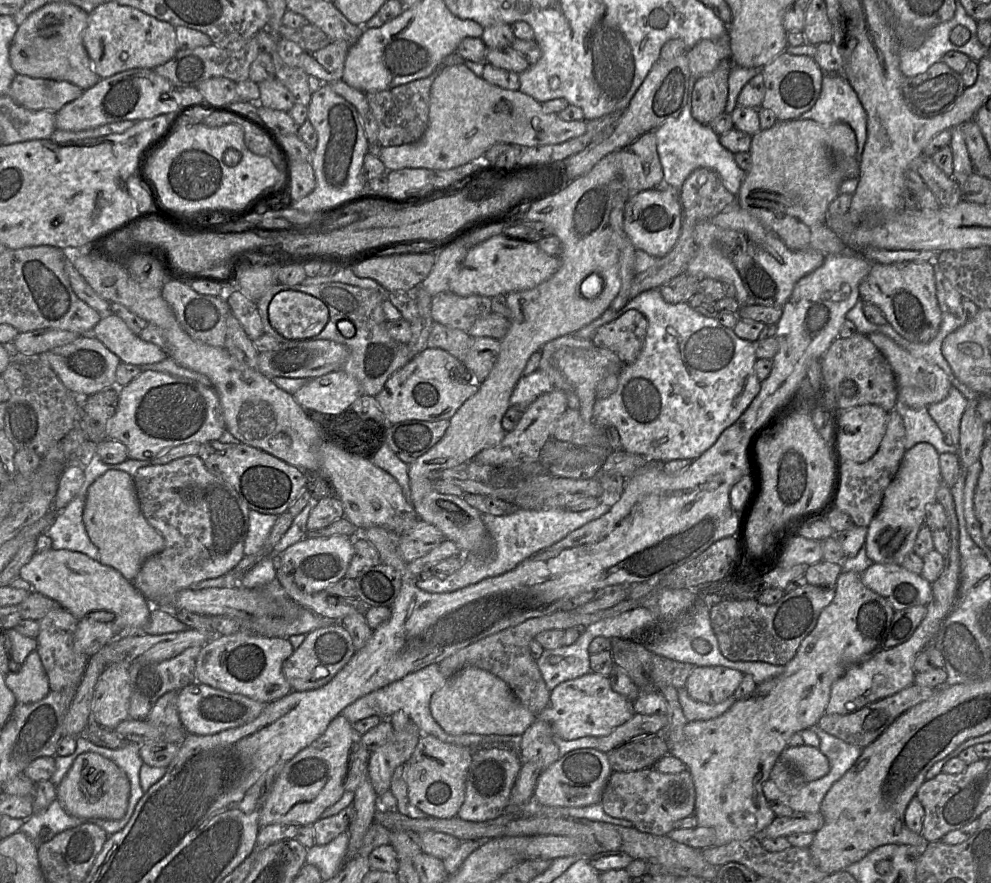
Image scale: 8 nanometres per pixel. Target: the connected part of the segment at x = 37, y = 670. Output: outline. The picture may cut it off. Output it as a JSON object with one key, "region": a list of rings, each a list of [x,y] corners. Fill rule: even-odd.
{"region":[[[36,649],[27,656],[18,671],[10,672],[5,675],[5,683],[13,692],[17,704],[37,702],[49,693],[49,680]]]}

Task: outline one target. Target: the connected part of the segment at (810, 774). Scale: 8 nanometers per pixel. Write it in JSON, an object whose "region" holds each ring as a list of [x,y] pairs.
{"region":[[[788,746],[780,759],[801,774],[806,782],[822,778],[830,770],[828,758],[819,748],[812,746]]]}

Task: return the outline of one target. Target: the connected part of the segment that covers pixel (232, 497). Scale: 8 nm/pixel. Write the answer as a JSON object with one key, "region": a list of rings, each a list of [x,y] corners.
{"region":[[[198,455],[175,459],[163,465],[141,467],[133,480],[142,514],[164,538],[163,550],[148,557],[132,581],[153,606],[170,604],[170,598],[179,591],[203,580],[218,578],[243,559],[250,508],[231,485],[206,468]]]}

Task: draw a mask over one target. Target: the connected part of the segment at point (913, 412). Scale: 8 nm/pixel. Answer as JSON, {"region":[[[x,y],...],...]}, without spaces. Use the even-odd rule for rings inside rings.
{"region":[[[897,400],[894,410],[904,423],[906,451],[918,443],[926,442],[931,444],[939,454],[959,453],[959,445],[945,444],[944,435],[929,415],[928,407],[912,408]]]}

